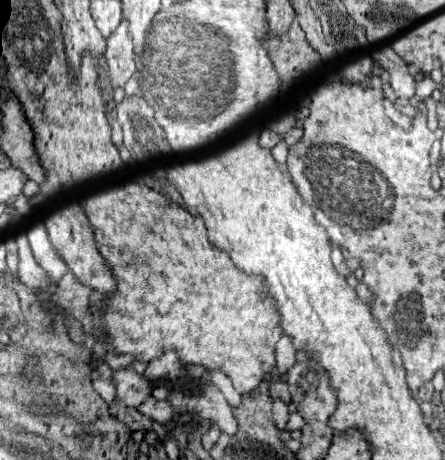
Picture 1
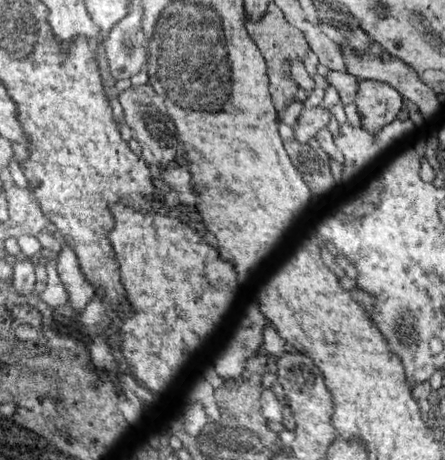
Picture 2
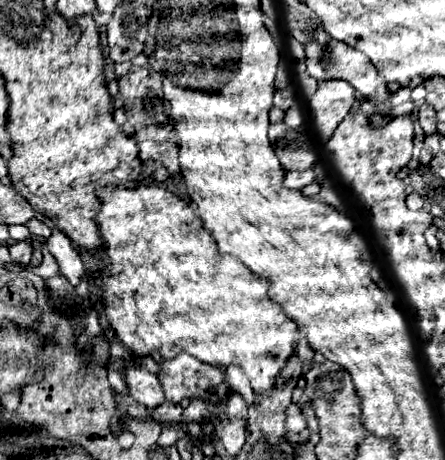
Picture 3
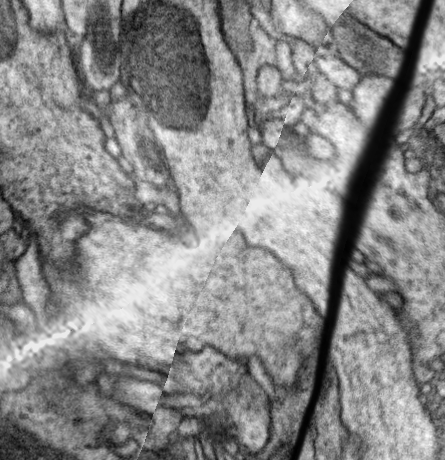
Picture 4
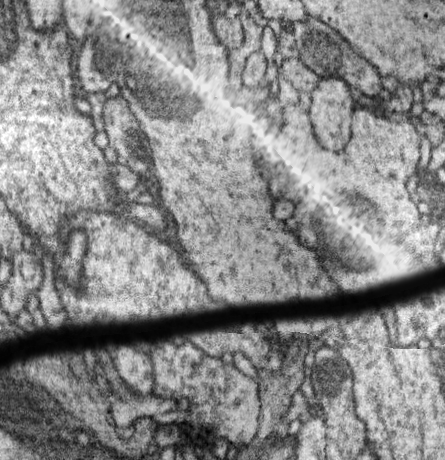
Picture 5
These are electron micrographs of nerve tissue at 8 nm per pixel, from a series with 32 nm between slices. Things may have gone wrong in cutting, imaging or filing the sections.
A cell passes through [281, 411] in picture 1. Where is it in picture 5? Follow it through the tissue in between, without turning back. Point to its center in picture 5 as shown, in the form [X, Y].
[299, 402]

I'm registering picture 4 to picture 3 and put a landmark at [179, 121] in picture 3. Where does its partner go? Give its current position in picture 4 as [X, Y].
[175, 164]

